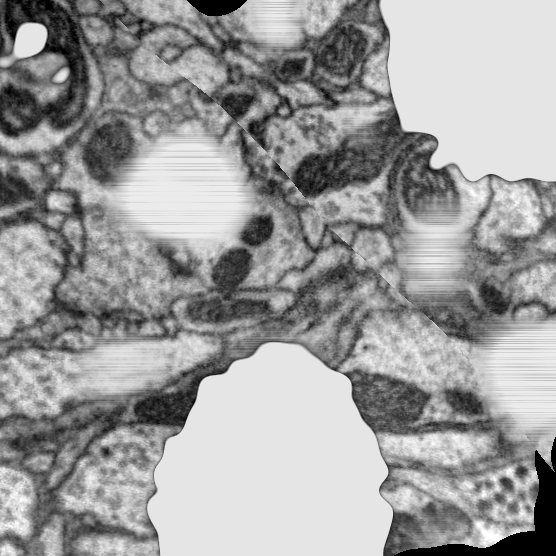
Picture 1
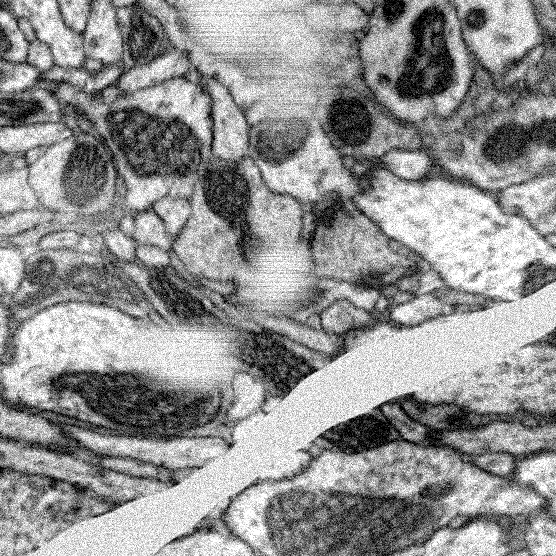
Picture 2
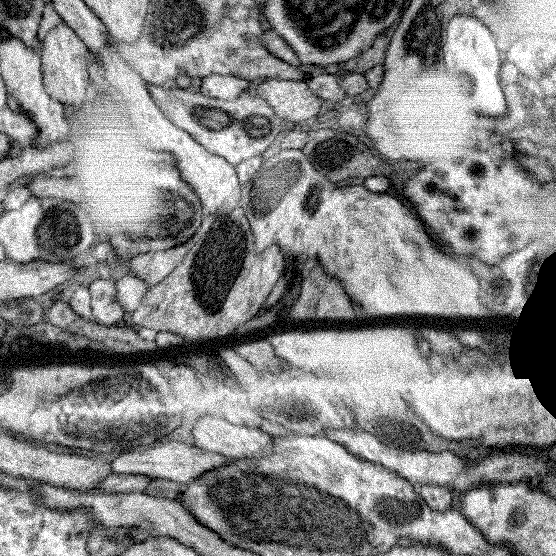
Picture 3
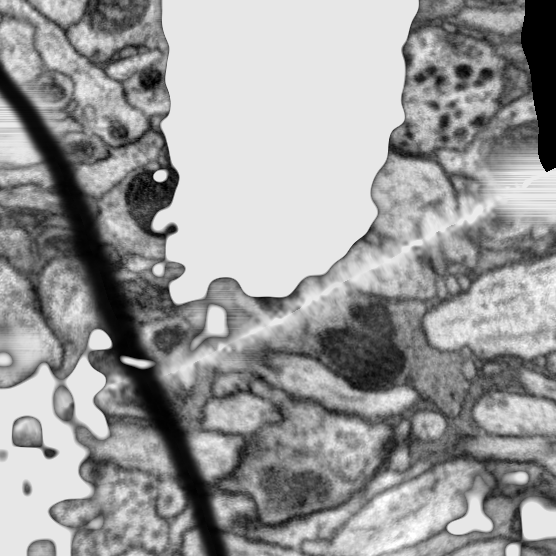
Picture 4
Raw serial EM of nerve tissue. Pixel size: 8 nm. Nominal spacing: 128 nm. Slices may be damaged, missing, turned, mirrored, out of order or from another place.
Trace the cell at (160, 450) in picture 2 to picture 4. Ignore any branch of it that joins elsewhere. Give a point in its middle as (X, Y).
(202, 457)

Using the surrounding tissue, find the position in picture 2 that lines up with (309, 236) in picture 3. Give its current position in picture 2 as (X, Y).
(337, 199)

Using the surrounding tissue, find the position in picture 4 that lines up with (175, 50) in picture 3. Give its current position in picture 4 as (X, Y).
(125, 24)

